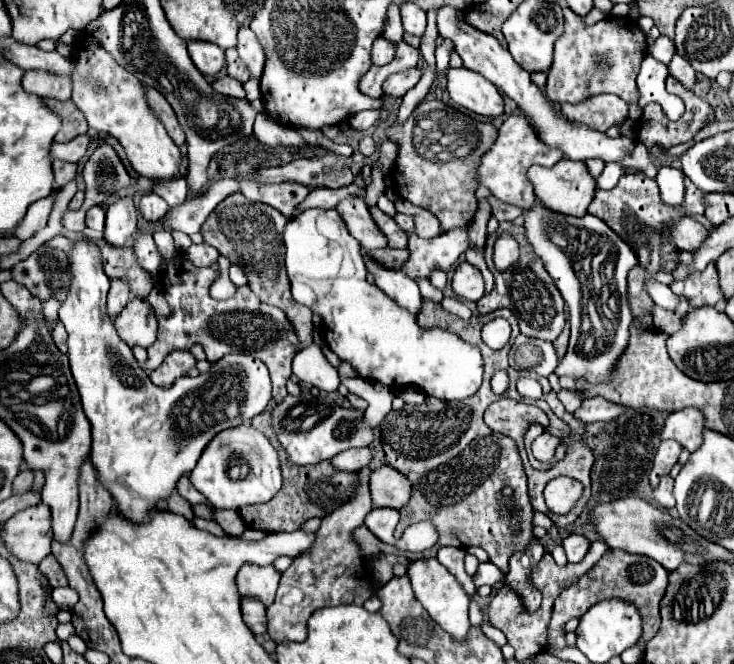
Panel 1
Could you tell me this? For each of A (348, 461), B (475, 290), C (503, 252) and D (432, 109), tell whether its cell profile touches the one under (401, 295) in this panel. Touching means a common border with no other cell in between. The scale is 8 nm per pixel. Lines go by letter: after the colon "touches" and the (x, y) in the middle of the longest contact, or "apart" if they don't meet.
A: apart
B: apart
C: apart
D: apart

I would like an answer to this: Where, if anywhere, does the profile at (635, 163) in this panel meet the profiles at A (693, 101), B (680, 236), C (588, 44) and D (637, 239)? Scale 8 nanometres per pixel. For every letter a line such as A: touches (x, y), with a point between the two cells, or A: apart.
A: touches (643, 145)
B: apart
C: apart
D: touches (642, 173)

